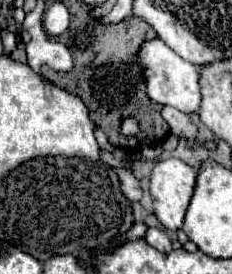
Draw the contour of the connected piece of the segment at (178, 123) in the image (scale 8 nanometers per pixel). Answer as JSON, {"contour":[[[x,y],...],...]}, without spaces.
{"contour":[[[164,106],[162,116],[164,116],[164,120],[168,122],[168,126],[170,126],[170,130],[172,130],[174,136],[184,138],[188,144],[194,144],[194,142],[196,142],[198,128],[194,126],[194,122],[190,120],[188,114],[184,114],[184,112],[176,110],[176,108],[168,108],[168,106]]]}

